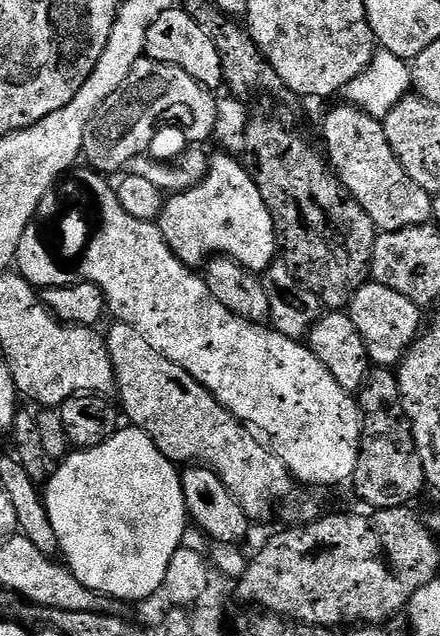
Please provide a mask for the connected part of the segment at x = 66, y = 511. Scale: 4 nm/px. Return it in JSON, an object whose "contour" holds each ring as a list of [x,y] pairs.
{"contour":[[[117,428],[112,436],[107,437],[98,447],[69,452],[68,456],[51,470],[46,481],[48,490],[45,488],[42,496],[48,512],[48,522],[56,536],[59,556],[62,558],[63,564],[67,565],[70,572],[78,579],[78,583],[82,583],[87,589],[91,589],[93,593],[104,599],[117,597],[120,601],[144,601],[147,597],[154,596],[155,593],[157,596],[163,590],[166,567],[170,567],[170,559],[174,559],[174,551],[178,551],[183,546],[184,533],[190,527],[190,518],[177,466],[168,461],[166,455],[162,455],[162,451],[158,451],[158,447],[154,447],[154,443],[142,429],[127,428]]]}

